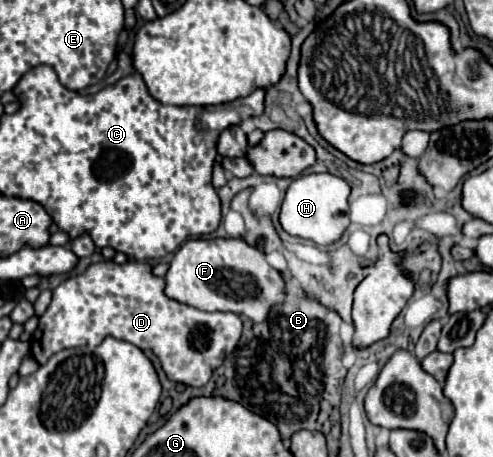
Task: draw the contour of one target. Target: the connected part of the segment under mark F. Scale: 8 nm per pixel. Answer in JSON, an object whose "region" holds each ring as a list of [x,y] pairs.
{"region":[[[197,238],[187,240],[173,256],[169,272],[165,276],[165,294],[173,300],[179,300],[183,304],[189,304],[199,310],[207,312],[233,312],[243,314],[253,322],[261,322],[267,318],[269,310],[275,304],[285,302],[285,280],[281,272],[271,268],[271,264],[265,260],[263,250],[249,246],[245,240],[233,240],[233,238]]]}

